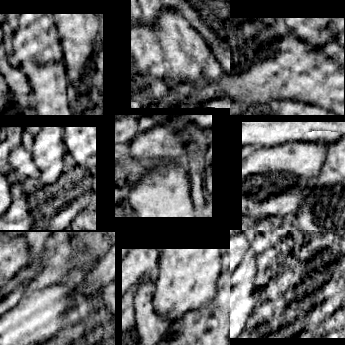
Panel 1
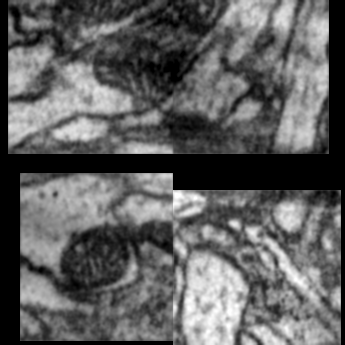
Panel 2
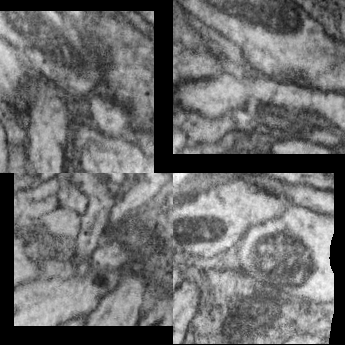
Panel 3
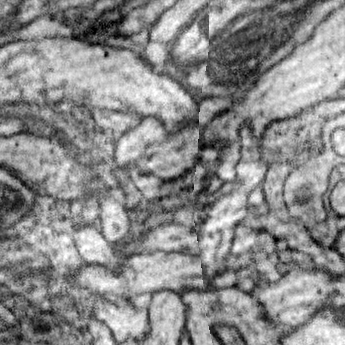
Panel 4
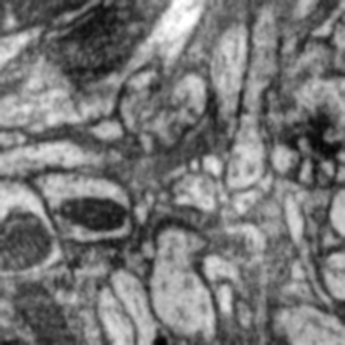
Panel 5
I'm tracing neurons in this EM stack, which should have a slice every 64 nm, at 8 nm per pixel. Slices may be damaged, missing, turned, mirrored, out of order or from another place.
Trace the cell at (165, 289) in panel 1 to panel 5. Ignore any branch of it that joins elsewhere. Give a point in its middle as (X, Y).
(180, 299)

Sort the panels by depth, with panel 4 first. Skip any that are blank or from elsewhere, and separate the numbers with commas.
4, 3, 5, 1, 2

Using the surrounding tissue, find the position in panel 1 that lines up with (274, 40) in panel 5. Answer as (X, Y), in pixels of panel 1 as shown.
(29, 27)

